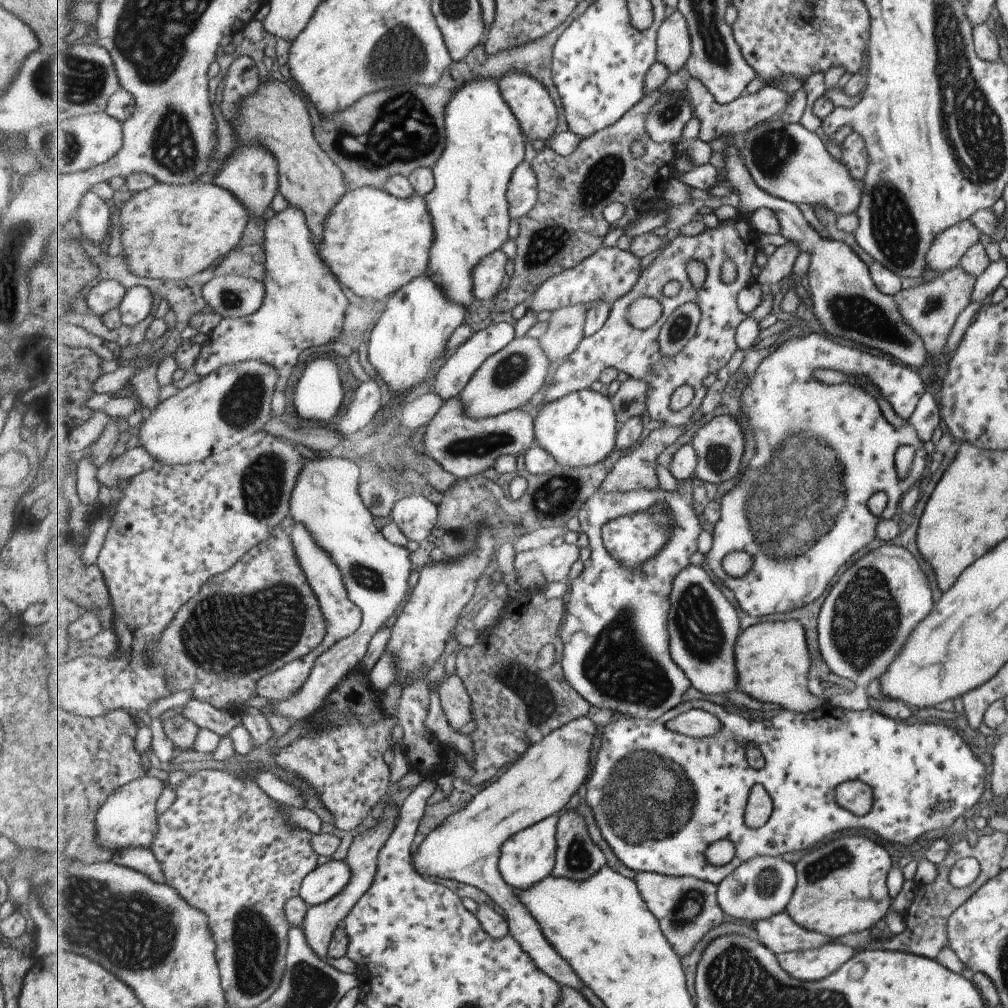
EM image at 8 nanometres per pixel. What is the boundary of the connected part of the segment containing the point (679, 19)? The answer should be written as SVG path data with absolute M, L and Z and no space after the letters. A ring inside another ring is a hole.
M675 10L658 32L658 62L677 74L688 63L692 53L692 36L685 15Z

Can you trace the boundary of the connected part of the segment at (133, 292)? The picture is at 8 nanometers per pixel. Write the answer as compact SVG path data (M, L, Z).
M139 285L130 288L119 306L121 324L135 326L144 321L153 310L153 293L150 288Z

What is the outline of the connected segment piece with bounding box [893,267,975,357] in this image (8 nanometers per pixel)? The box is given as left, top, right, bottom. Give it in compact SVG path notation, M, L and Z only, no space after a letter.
M961 268L947 269L943 274L926 277L925 284L915 285L908 289L901 289L893 296L898 313L923 340L925 350L929 356L939 356L943 352L946 336L954 324L956 316L967 306L975 277L963 272Z

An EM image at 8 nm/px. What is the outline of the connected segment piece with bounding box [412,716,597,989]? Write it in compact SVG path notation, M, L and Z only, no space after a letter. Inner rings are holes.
M589 716L575 718L535 743L495 782L483 787L461 811L452 814L441 826L421 842L413 860L417 870L427 876L451 878L484 891L493 904L498 904L510 926L510 934L532 956L535 964L561 985L581 988L582 980L575 969L549 942L539 923L519 900L514 888L507 884L499 870L502 844L518 832L559 814L587 782L591 768L591 748L597 725Z

